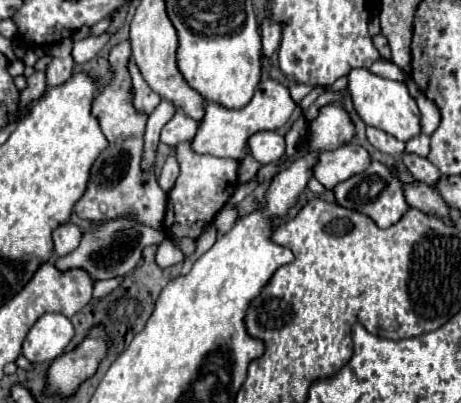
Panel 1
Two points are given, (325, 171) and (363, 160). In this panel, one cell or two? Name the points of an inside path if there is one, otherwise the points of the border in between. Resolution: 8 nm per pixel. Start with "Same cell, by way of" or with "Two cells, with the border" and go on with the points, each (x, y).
Same cell, by way of (340, 170)

